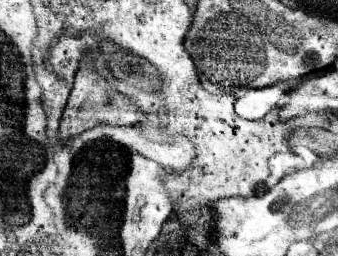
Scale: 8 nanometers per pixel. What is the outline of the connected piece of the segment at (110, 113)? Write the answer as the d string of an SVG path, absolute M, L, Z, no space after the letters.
M86 59L86 63L82 63L76 81L74 81L74 89L70 93L68 105L64 109L60 127L58 127L58 139L60 141L70 141L74 137L78 137L80 133L96 127L96 125L134 125L140 119L144 119L144 113L140 113L134 105L130 105L130 101L118 93L116 89L112 89L92 67L92 63Z

